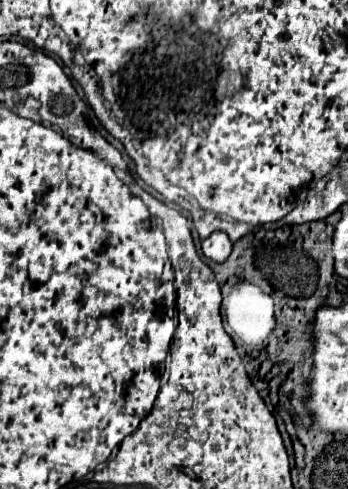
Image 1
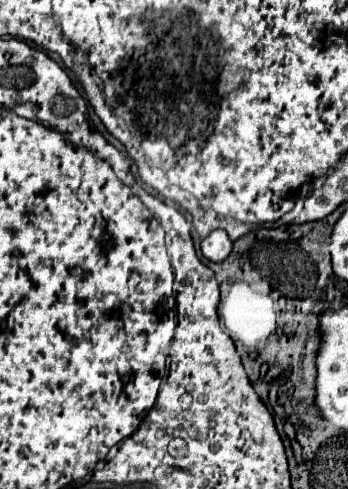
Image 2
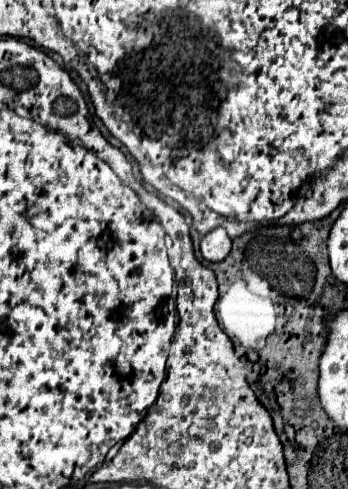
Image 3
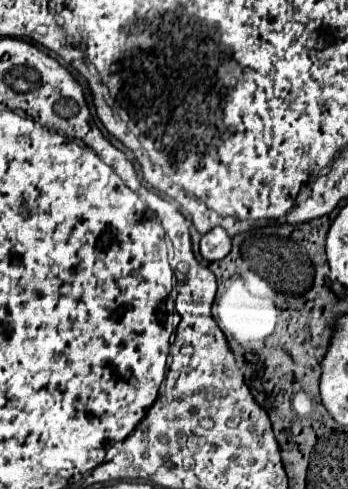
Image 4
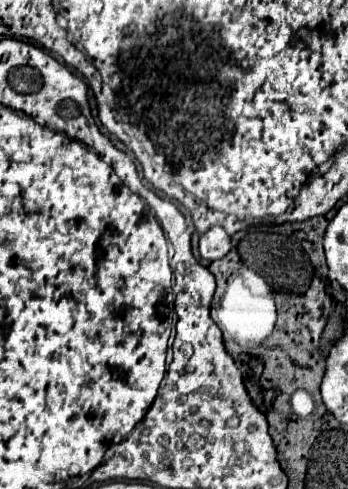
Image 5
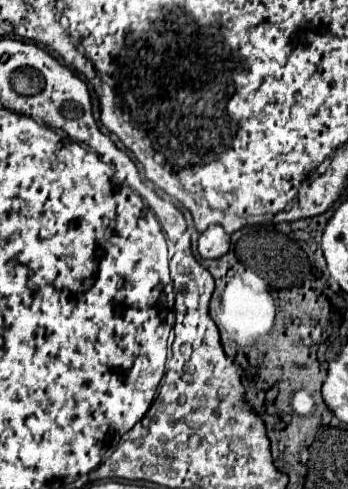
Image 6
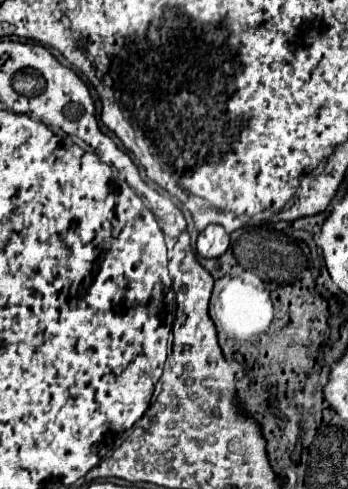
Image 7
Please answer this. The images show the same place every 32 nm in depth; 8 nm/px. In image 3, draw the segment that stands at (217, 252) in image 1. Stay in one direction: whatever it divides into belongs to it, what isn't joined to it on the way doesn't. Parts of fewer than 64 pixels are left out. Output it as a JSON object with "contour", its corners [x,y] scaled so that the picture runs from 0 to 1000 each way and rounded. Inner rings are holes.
{"contour":[[[615,466],[575,495],[575,515],[603,536],[638,536],[661,519],[661,507],[667,507],[667,491],[644,474],[644,466]]]}

